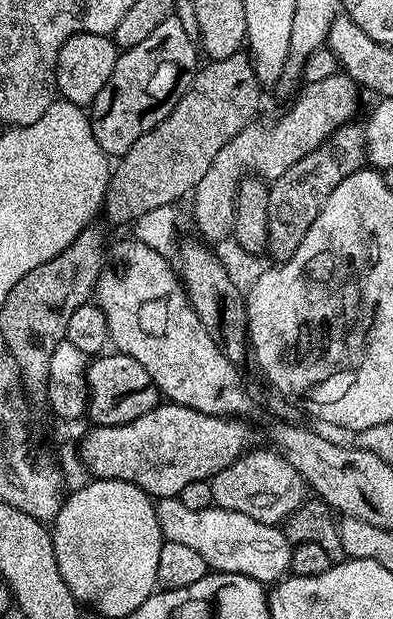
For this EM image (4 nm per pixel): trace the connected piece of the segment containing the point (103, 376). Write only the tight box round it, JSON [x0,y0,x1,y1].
[85,353,159,427]

